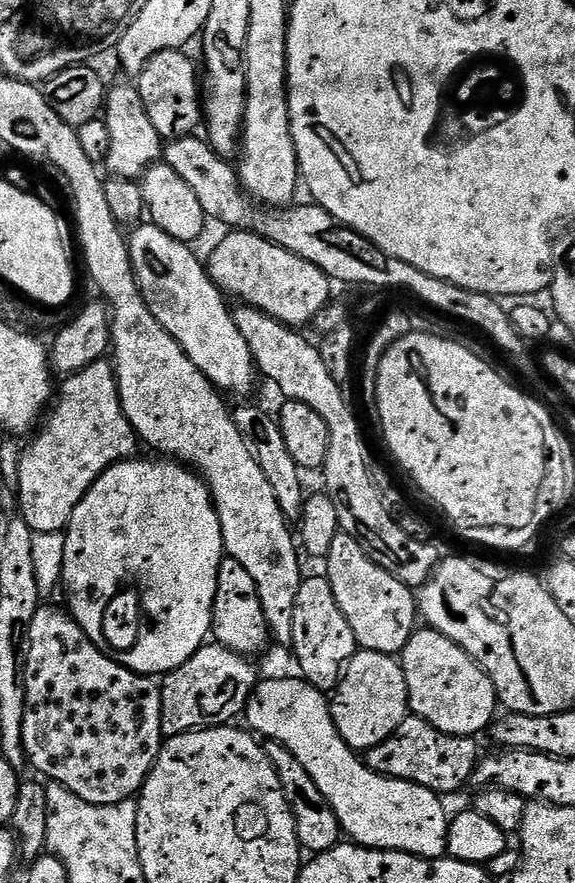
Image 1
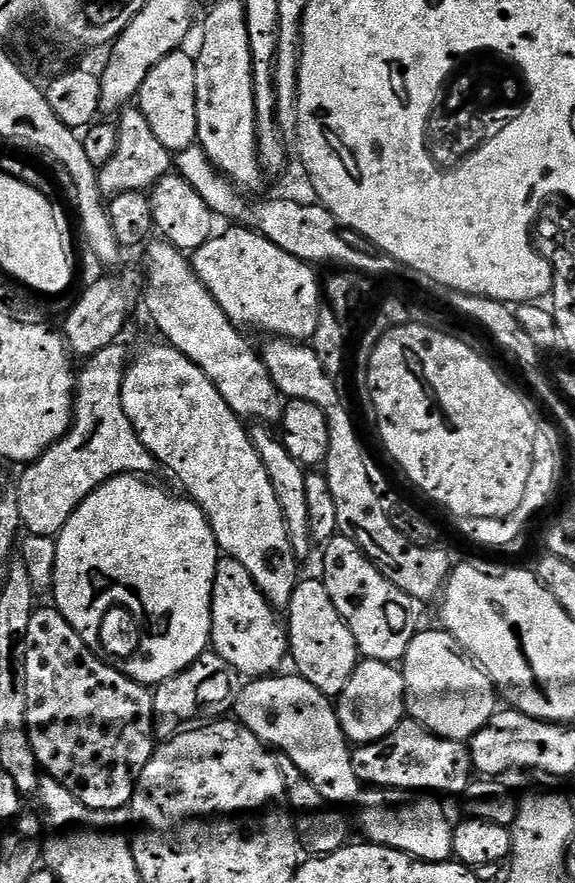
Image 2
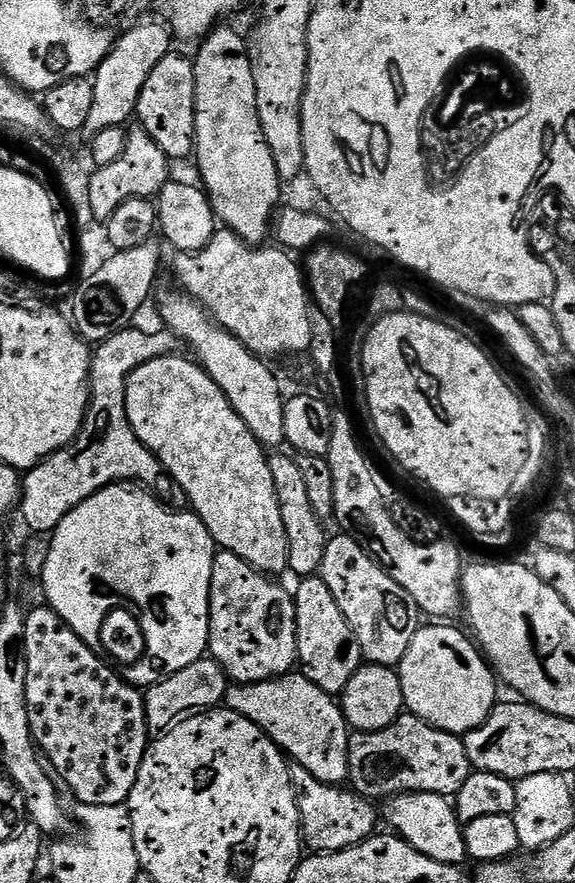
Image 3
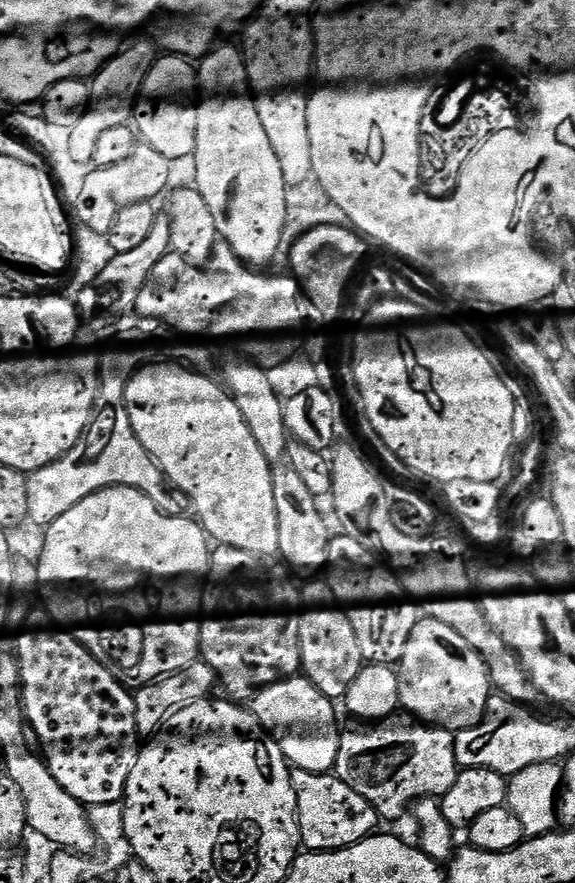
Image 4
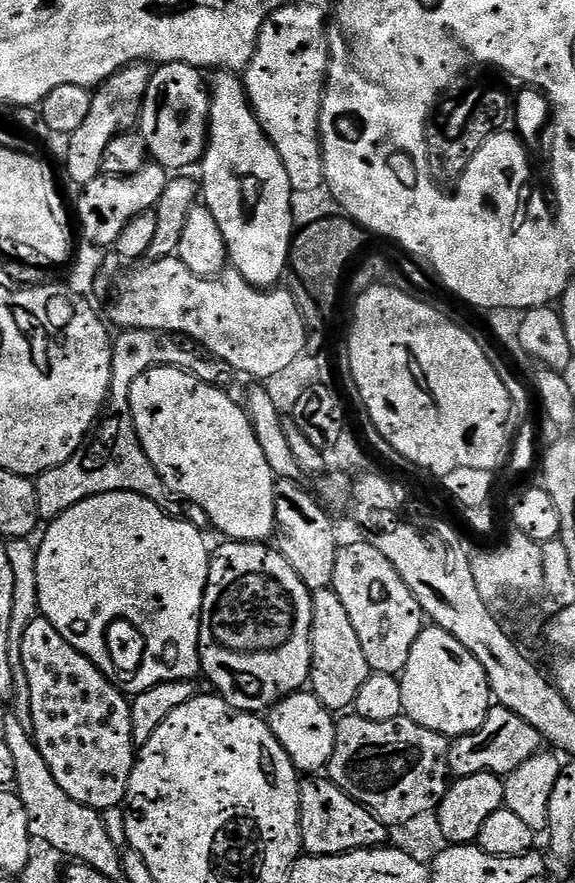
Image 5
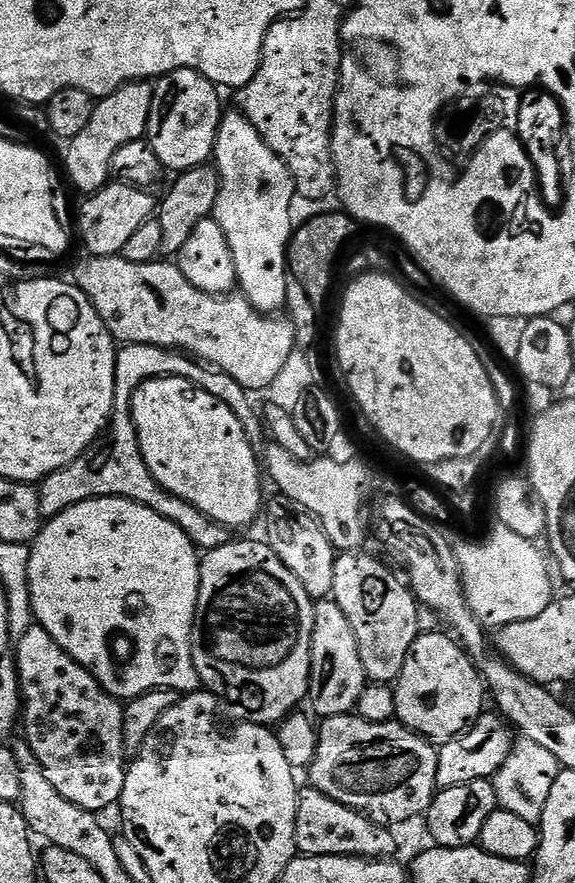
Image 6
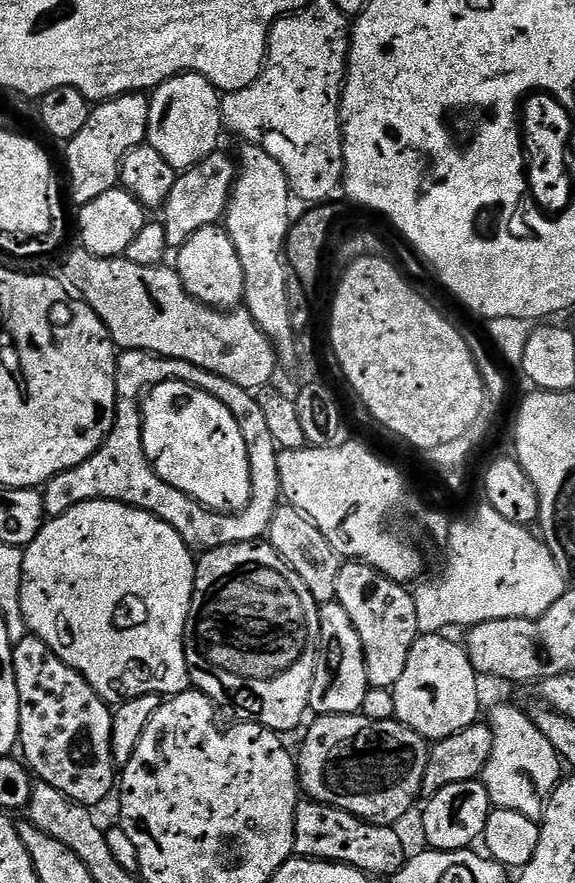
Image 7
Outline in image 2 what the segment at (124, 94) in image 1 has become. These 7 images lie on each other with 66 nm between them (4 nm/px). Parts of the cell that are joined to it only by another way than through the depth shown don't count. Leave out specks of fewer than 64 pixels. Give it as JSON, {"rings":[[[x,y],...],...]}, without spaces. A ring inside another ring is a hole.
{"rings":[[[129,106],[119,113],[116,124],[118,134],[118,150],[104,168],[99,169],[100,192],[105,198],[111,198],[127,192],[144,192],[156,187],[163,176],[169,175],[174,168],[174,156],[158,142],[154,130],[150,130],[150,122],[146,122],[146,114],[138,106]]]}

